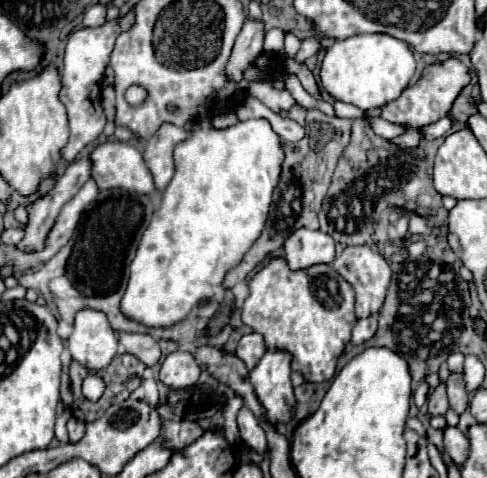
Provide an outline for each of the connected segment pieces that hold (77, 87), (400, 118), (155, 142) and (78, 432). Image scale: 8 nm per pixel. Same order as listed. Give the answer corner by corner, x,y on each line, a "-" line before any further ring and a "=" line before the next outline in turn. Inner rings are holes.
132,11
126,17
108,21
100,27
74,31
68,39
64,67
60,73
60,77
62,77
60,101
68,109
68,123
70,123
70,139
68,139
66,147
62,149
62,159
68,163
72,163
84,151
86,145
90,145
94,139
98,139
106,125
106,115
100,105
100,83
104,77
104,69
110,61
110,53
114,49
114,41
120,31
128,29
128,25
132,25
=
448,57
446,61
438,61
438,63
430,63
424,67
420,79
406,87
402,91
402,95
396,101
390,101
386,105
380,107
380,115
390,121
396,123
400,127
404,127
404,133
390,139
392,145
400,147
400,149
416,149
420,139
422,139
422,127
436,123
438,119
446,117
452,103
456,101
456,97
462,93
462,89
470,83
470,69
458,59
458,57
=
164,123
148,141
146,141
146,149
144,149
144,161
148,165
148,169
154,175
154,183
160,191
164,191
164,187
170,183
172,175
174,175
174,159
172,159
172,151
174,145
184,141
184,137
188,137
190,131
184,131
172,123
=
70,419
68,421
68,433
70,433
70,443
78,443
82,437
84,437
84,423
82,421
76,421
76,419

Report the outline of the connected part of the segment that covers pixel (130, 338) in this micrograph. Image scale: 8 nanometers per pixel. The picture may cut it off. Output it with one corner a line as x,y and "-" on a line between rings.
118,331
118,339
124,345
126,353
138,357
144,365
154,365
160,357
160,349
158,343
150,337
150,335
142,335
142,333
126,333
126,331

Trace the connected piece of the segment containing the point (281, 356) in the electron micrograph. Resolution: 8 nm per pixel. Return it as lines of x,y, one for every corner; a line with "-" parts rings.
284,349
266,351
252,369
252,385
260,403
266,407
268,421
284,423
294,415
294,393
292,393
292,355

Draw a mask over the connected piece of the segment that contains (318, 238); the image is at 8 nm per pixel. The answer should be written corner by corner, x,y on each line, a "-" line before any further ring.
298,229
288,237
284,243
288,267
308,269
318,263
332,263
334,261
334,241
326,233
312,231
312,229

